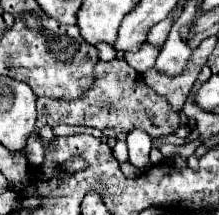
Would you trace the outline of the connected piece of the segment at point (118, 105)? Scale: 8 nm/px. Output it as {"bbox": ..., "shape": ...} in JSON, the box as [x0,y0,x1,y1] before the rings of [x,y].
{"bbox":[26,68,180,168],"shape":[[[130,68],[130,80],[128,80],[128,74],[126,72],[120,74],[120,70],[112,70],[112,72],[98,70],[94,88],[90,88],[80,100],[66,102],[66,100],[52,100],[52,98],[37,98],[36,109],[36,128],[26,143],[26,158],[32,168],[39,168],[44,163],[44,146],[37,138],[44,124],[48,126],[58,126],[58,124],[90,126],[90,128],[102,130],[102,134],[108,138],[116,138],[118,134],[130,132],[136,128],[144,130],[150,136],[172,134],[180,122],[180,114],[170,108],[166,98],[150,90],[134,68]]]}

